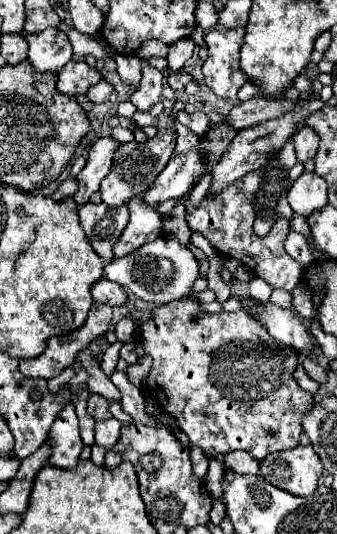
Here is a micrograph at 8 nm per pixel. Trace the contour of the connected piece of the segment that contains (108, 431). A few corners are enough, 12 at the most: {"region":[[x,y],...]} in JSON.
{"region":[[114,417],[96,423],[96,445],[112,449],[122,423]]}

